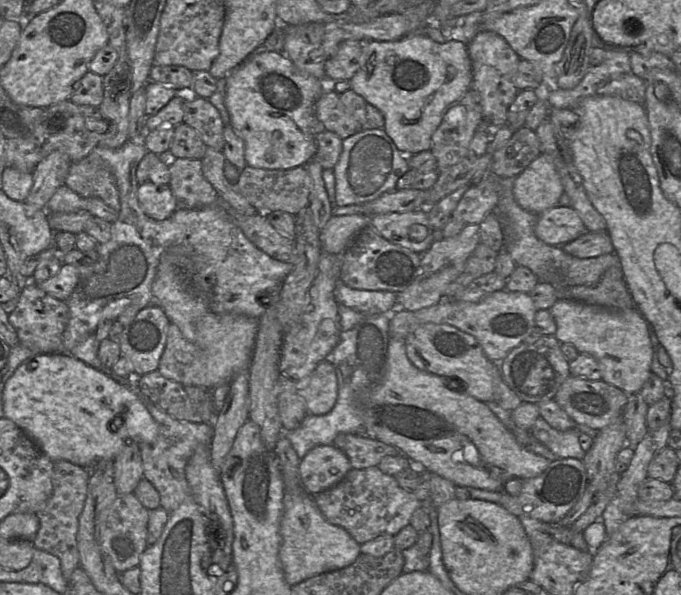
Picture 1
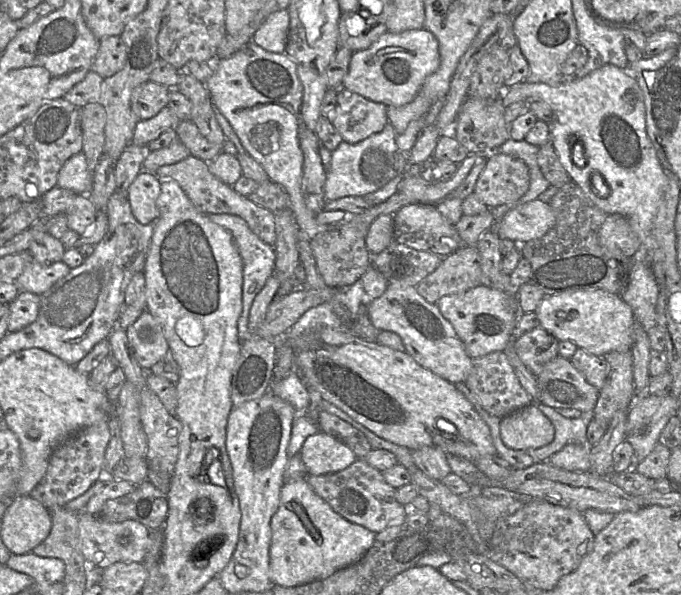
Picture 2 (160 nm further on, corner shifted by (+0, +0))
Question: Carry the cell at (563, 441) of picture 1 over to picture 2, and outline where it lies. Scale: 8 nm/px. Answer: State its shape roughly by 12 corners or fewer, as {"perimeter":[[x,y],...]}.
{"perimeter":[[533,403],[555,428],[553,441],[528,449],[535,462],[547,461],[570,443],[589,444],[594,412],[565,418],[555,408]]}

